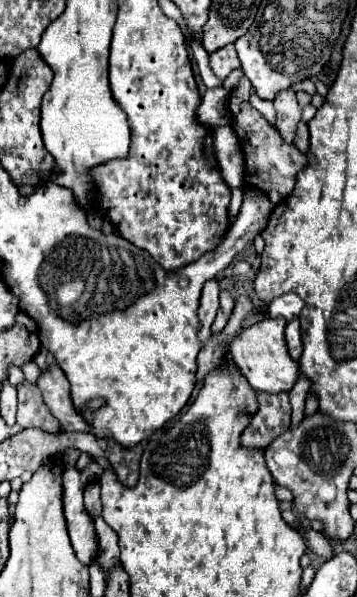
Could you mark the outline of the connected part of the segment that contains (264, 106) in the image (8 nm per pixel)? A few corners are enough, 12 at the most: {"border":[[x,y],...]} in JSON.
{"border":[[258,95],[250,102],[273,127],[276,110],[273,102],[263,100]]}

